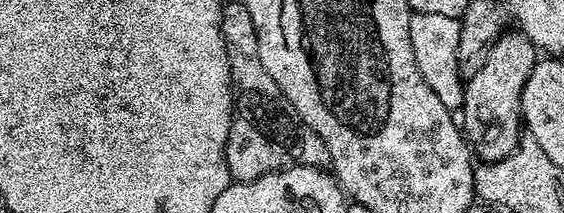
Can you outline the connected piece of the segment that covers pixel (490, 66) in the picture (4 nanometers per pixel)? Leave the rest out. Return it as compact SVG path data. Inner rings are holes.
M509 29L498 36L489 48L483 67L465 83L465 100L460 111L464 116L464 134L475 145L478 160L495 163L516 149L523 131L521 118L521 94L523 85L535 69L539 58L536 45L517 29ZM477 143L477 147L476 147Z

